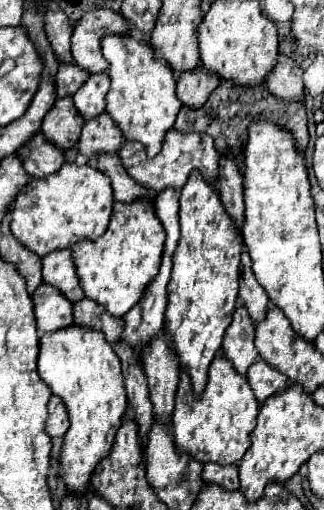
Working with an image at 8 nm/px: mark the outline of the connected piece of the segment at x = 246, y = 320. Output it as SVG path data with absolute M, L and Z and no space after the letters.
M239 306L233 314L231 326L225 332L223 348L221 348L223 354L227 354L227 358L233 362L233 366L239 374L245 374L247 368L259 356L255 350L255 344L253 344L253 336L255 336L253 318L249 316L245 306Z

